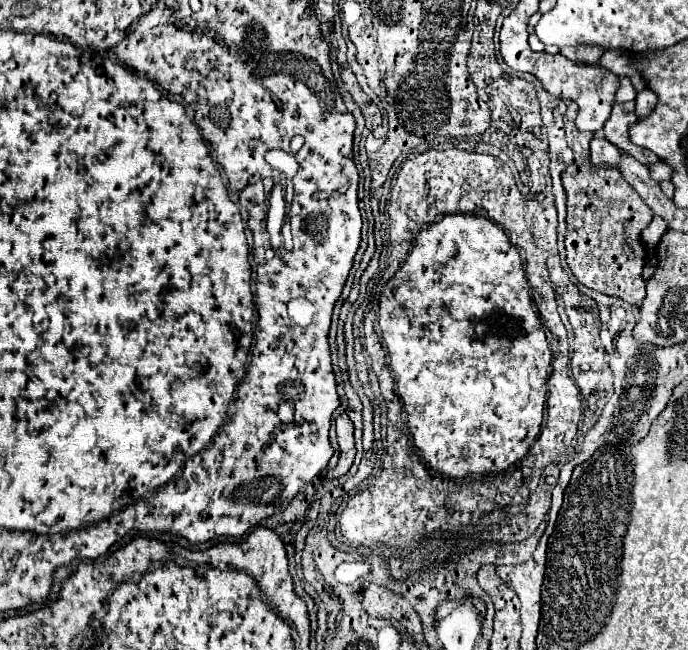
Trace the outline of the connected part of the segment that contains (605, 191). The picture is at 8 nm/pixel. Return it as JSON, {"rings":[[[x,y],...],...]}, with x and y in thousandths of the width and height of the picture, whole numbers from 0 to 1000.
{"rings":[[[852,248],[849,254],[831,251],[828,257],[820,260],[817,266],[817,282],[823,294],[823,402],[840,429],[840,435],[872,448],[887,457],[907,460],[910,466],[919,469],[933,469],[933,460],[939,457],[936,445],[936,426],[933,426],[933,411],[936,411],[936,392],[939,383],[933,377],[930,358],[933,352],[948,340],[948,325],[945,318],[930,306],[930,300],[907,278],[898,260],[866,260]]]}

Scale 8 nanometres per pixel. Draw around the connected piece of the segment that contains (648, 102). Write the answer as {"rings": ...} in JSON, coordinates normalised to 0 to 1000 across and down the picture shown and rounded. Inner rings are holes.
{"rings":[[[942,134],[924,146],[924,177],[933,183],[933,180],[942,180],[948,174],[948,168],[953,165],[956,158],[956,149],[951,140],[945,140]]]}

